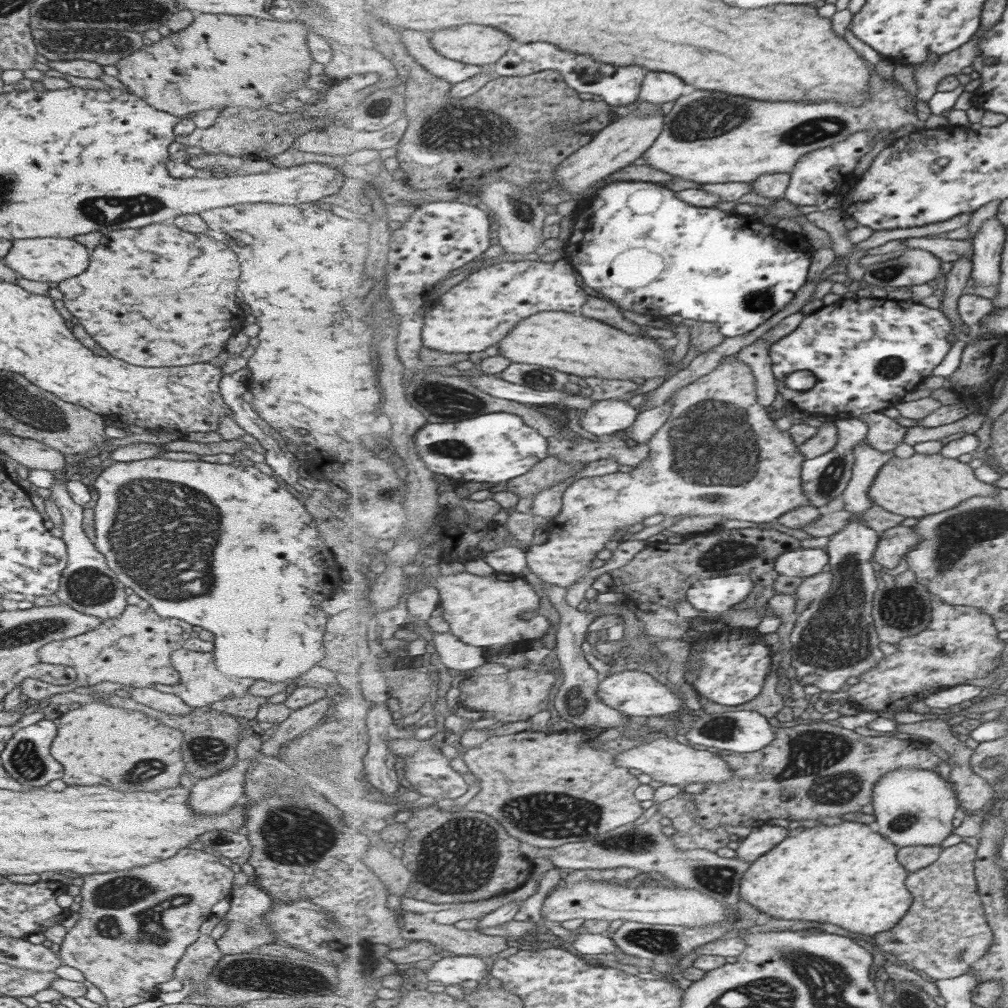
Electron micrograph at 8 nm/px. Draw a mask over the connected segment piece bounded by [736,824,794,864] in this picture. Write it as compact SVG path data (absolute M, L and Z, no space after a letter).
M764 824L755 827L749 836L739 840L739 849L736 851L737 858L753 864L793 833L787 827L775 825Z

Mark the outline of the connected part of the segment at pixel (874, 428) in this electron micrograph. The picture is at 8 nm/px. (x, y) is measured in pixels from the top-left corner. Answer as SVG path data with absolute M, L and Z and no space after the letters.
M881 411L869 413L861 418L869 425L866 441L877 450L894 452L906 439L908 428L883 415Z

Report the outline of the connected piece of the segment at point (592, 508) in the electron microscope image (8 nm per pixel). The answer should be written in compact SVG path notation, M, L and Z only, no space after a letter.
M731 355L728 356L727 362L722 362L711 374L707 374L698 378L694 383L688 384L679 391L673 393L668 398L668 404L672 404L672 415L670 419L661 427L661 430L655 434L655 438L651 440L651 456L648 456L640 465L637 465L632 471L609 473L602 476L583 477L577 479L569 488L565 491L562 498L562 510L559 516L554 518L555 524L549 524L547 528L553 528L549 534L549 538L544 543L539 545L533 545L530 551L527 552L528 566L530 570L544 583L551 583L557 586L569 588L573 584L577 584L589 570L591 570L591 564L593 560L597 558L597 552L605 548L607 542L611 542L615 532L619 528L625 528L633 526L637 522L643 522L651 516L656 514L667 516L683 516L693 517L696 515L711 517L725 517L729 520L743 520L743 522L751 523L763 523L763 522L775 522L778 518L781 518L784 514L791 512L799 507L811 505L809 497L804 491L804 479L802 478L804 462L806 456L801 452L800 445L795 442L795 439L788 431L781 431L777 428L775 420L771 418L771 412L767 410L766 406L763 406L759 402L757 392L757 377L753 374L751 366L745 364L743 360L740 360L740 356Z

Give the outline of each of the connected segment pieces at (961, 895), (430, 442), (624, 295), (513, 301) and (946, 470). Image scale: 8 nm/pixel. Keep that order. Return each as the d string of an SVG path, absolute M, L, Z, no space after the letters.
M960 842L945 848L931 866L911 872L912 908L895 930L877 934L877 944L883 951L896 955L936 981L970 974L976 962L987 956L995 941L976 879L976 860L977 849L967 842Z
M492 412L454 423L427 422L413 438L429 470L457 480L507 482L527 474L549 454L548 438L529 426L522 416L510 412Z
M610 182L599 187L595 196L592 196L588 208L579 212L574 224L572 236L565 246L565 255L575 266L575 269L583 276L585 287L590 287L603 298L613 302L621 310L630 310L645 316L671 316L679 314L683 318L702 320L703 322L716 322L720 324L720 331L726 337L736 337L747 334L767 322L777 312L783 310L791 301L795 300L797 292L806 286L811 266L812 254L809 254L806 239L801 234L786 234L775 226L765 226L763 222L747 222L745 216L731 216L719 208L699 208L691 206L687 202L681 202L677 198L677 192L661 186L661 184L649 184L649 182Z
M565 259L495 264L475 270L461 284L445 293L431 312L427 311L422 332L424 346L453 354L483 352L505 339L524 318L545 311L579 313L589 298L587 290L579 286L573 267Z
M939 452L932 455L915 453L907 458L895 455L885 464L869 489L869 496L873 504L895 514L922 519L957 508L961 503L969 501L969 498L995 496L1000 489L995 484L979 480L968 463L959 462L956 458L945 458Z

